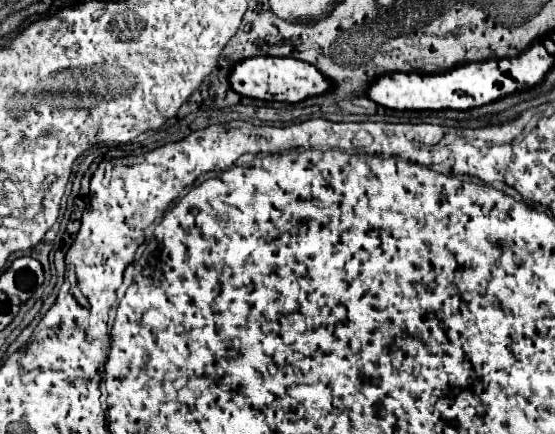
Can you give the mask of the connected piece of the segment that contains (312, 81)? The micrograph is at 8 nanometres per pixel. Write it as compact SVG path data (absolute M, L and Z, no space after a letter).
M257 56L237 62L233 66L229 82L233 90L241 96L257 100L279 100L279 102L301 102L333 88L333 80L329 80L313 64L295 58L273 58L273 56Z

